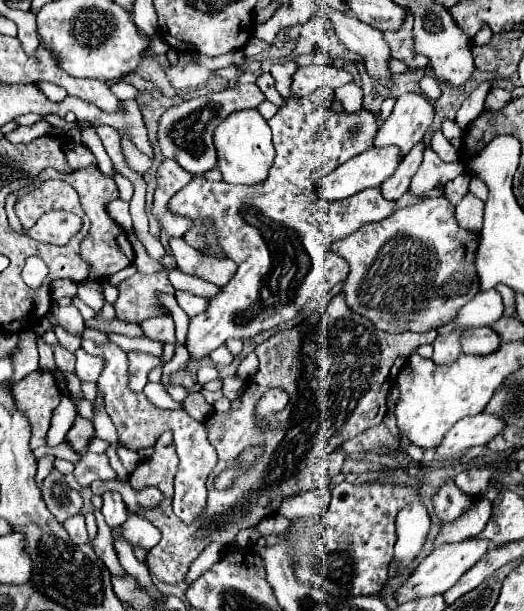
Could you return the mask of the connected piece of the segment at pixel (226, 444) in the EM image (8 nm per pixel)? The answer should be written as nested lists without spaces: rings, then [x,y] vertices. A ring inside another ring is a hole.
[[[339,293],[327,309],[313,319],[313,323],[303,323],[293,329],[275,333],[261,345],[255,353],[259,357],[259,371],[247,383],[241,399],[231,401],[227,413],[216,413],[205,419],[205,429],[211,445],[219,453],[219,465],[211,472],[207,481],[207,507],[201,517],[191,525],[183,523],[171,509],[173,499],[173,479],[177,473],[177,453],[173,443],[173,433],[167,431],[155,443],[155,453],[147,461],[141,461],[139,467],[131,473],[129,483],[133,489],[157,487],[163,493],[163,501],[155,509],[141,509],[139,517],[147,519],[161,531],[161,541],[149,549],[145,565],[149,571],[165,583],[183,581],[193,559],[209,543],[229,545],[239,531],[255,527],[261,519],[275,515],[285,497],[297,495],[301,491],[315,489],[313,467],[307,461],[307,455],[315,447],[317,429],[319,435],[333,435],[335,431],[353,429],[353,437],[367,431],[373,425],[379,425],[387,413],[385,397],[393,389],[397,375],[407,363],[411,351],[419,345],[433,343],[437,331],[433,333],[385,333],[365,317],[353,313],[343,293]],[[273,387],[281,387],[289,393],[289,405],[281,415],[279,427],[273,433],[261,435],[253,433],[253,409],[261,395]],[[249,447],[263,447],[263,455],[233,481],[229,489],[215,489],[213,479],[217,473],[235,467],[235,459]]]

